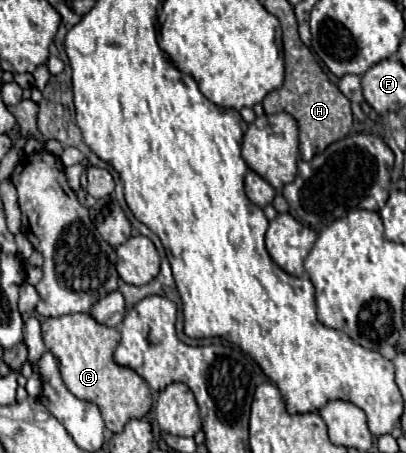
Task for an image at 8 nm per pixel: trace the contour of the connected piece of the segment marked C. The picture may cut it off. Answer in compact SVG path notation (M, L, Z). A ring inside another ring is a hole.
M67 314L57 318L45 318L43 324L45 348L59 360L61 378L65 386L81 400L95 402L101 410L103 422L111 432L123 432L123 426L131 418L143 418L153 404L147 382L131 368L115 364L113 352L121 334L115 328L99 324L91 314Z

